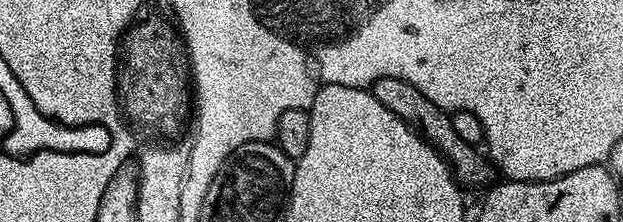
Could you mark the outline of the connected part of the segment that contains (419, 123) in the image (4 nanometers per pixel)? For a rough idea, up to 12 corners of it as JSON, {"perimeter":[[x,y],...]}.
{"perimeter":[[398,76],[373,82],[390,108],[448,161],[461,187],[493,181],[494,167],[454,132],[451,113]]}

